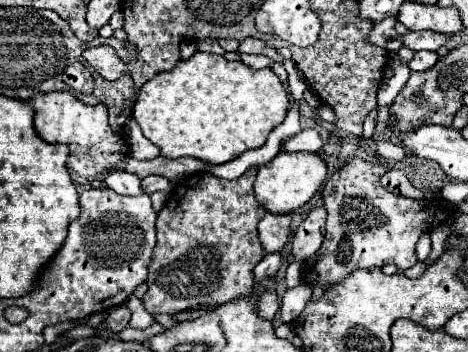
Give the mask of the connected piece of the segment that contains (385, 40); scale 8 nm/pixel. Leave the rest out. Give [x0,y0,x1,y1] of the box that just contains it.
[368,17,402,53]

